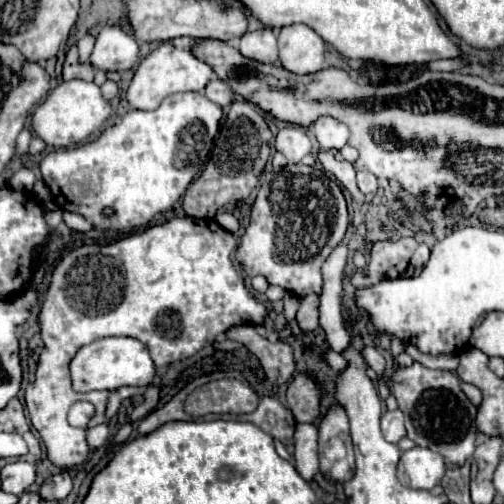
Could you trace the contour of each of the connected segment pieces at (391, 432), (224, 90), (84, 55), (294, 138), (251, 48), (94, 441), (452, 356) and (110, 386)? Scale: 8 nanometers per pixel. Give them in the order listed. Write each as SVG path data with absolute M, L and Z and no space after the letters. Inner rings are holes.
M399 409L387 411L381 417L381 431L389 443L397 443L405 437L405 425L403 425L403 413Z
M211 79L211 81L207 83L207 87L205 87L205 97L211 99L213 103L221 105L221 107L231 105L231 101L233 101L231 89L229 89L221 79Z
M85 35L85 37L79 39L79 43L77 43L77 47L79 47L79 63L85 63L89 59L93 43L95 43L95 37L91 37L91 35Z
M287 125L277 133L275 139L275 149L283 153L289 161L299 163L309 151L311 151L311 141L305 133L303 127L299 125Z
M265 27L259 31L245 33L239 43L239 51L247 59L255 59L259 63L277 63L279 51L277 51L277 37L275 31Z
M97 425L97 427L93 427L93 429L87 429L87 441L89 441L89 445L91 445L93 449L103 447L105 441L107 441L107 437L109 437L109 431L107 431L105 425Z
M415 345L407 347L407 353L419 361L421 365L429 367L429 369L447 369L447 371L455 371L458 367L458 355L456 353L449 353L449 355L427 355L421 353Z
M103 337L89 345L83 345L75 353L69 365L69 373L71 373L73 389L79 393L89 393L89 391L105 391L105 389L113 391L123 385L135 385L135 387L149 385L151 379L155 377L155 367L147 347L141 341L131 337Z

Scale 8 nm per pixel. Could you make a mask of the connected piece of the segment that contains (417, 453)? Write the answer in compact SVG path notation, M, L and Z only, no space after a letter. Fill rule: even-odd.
M413 447L409 451L403 451L399 463L403 463L403 471L409 477L411 489L431 491L445 475L443 457L431 449Z

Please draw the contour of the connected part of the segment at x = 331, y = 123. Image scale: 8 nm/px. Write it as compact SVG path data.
M319 117L313 123L313 135L321 149L341 149L349 139L349 129L331 117Z

